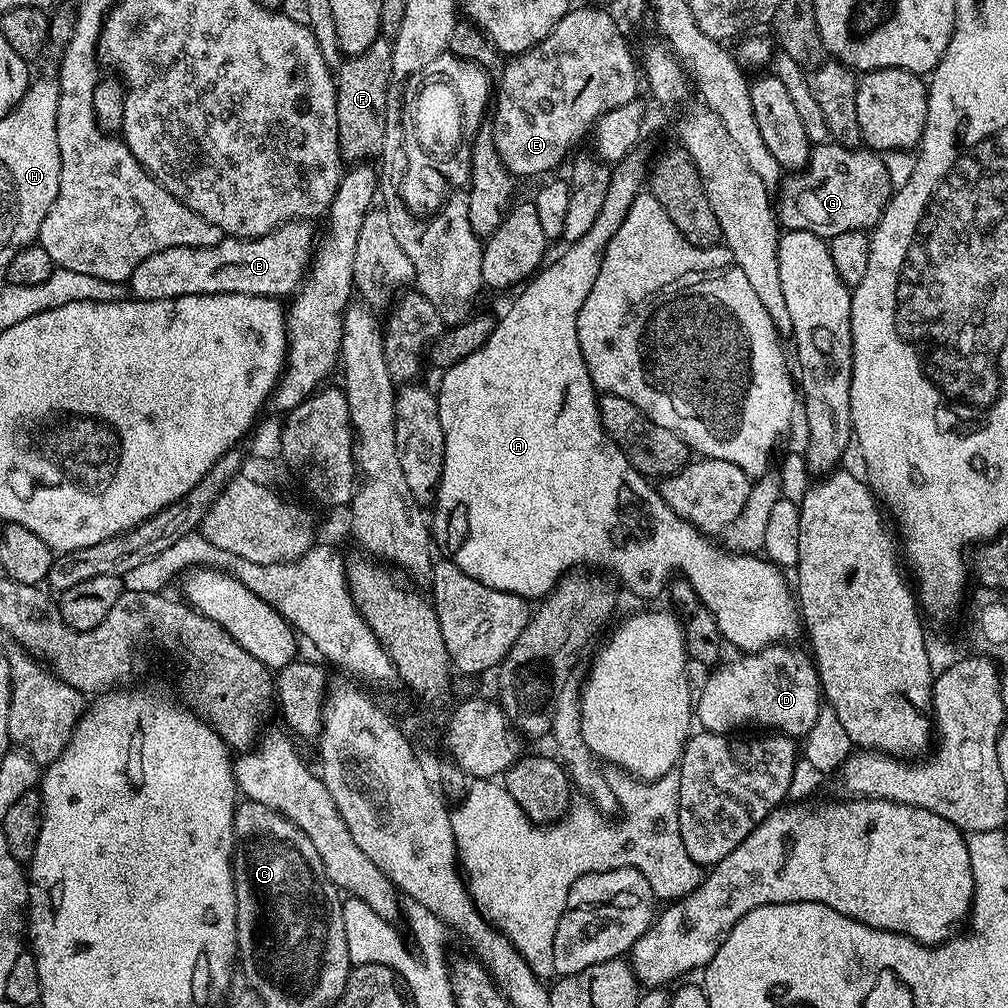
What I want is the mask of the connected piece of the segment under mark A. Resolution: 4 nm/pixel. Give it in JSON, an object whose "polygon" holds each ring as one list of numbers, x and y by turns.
{"polygon":[[633,150,628,157,615,165,612,168,610,190,606,190,602,211,598,213,598,219,594,221,594,226,590,226,590,230,586,230,586,234,582,234,582,238,571,241,567,245,568,249,553,264,545,263,540,271,523,285,524,293,509,306,508,313,504,317,500,316,495,321,495,328,481,349,475,350,474,354,463,358,441,375,444,377,440,380,436,401,438,402,438,418,442,422,446,450,442,462,442,478,440,485,436,487,434,497,434,509,436,508,434,536,437,541,445,540,450,547,456,548,455,562,461,570,470,574,470,578,482,582,482,586,518,594,529,602,536,602,547,596,565,574,579,569,581,566,587,566,592,570,612,568,611,575,621,585,624,583,640,600,648,600,651,596,658,595,660,587,664,588,668,581,679,574,683,579,688,580,701,605,713,615,713,620,717,623,717,630,727,643,729,640,734,647,741,648,739,651,744,654,761,652,772,644,795,641,792,639,798,634,801,635,802,632,798,604,794,599,794,592,789,581,788,584,784,581,785,573,767,558,761,558,756,554,737,554,731,550,725,550,719,543,711,544,708,541,711,539,705,533,698,531,690,522,678,518,664,504,659,491,653,485,652,488,648,485,651,484,649,477,634,470,634,466,630,466,626,454,622,454,619,446,606,434,600,421,598,393,592,384,590,370,582,358,582,350,578,346,578,310,582,310,582,302,586,302,586,294,590,294,590,289,594,287,594,278,598,278,598,270,602,270,602,258,606,254,606,246,610,246,610,238,614,238,614,234,618,234,618,226,622,226,622,222,626,222,626,214,630,210,634,198,639,196,645,187,649,175,649,161,647,159,644,161,640,150]]}

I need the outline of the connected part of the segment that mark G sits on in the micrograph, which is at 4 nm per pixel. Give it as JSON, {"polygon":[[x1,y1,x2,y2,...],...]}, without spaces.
{"polygon":[[835,142,815,145,803,172,789,175,779,185,780,201,775,201,774,211,781,229,806,230,815,236,831,238,875,228,894,192,884,160,883,155,864,146,844,148]]}

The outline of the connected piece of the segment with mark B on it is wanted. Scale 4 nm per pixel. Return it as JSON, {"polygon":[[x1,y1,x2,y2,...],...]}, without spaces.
{"polygon":[[290,220,282,226,278,226,270,234,259,236,253,240,222,238,216,244,211,244,209,248,170,246,170,250,158,250,158,254,150,254,150,258,142,258,142,262,138,262,138,266,134,266,130,281,131,295,138,300,161,300,162,298,197,296,198,294,291,297,299,288,301,280,307,273,308,265,312,262,314,251,312,226,307,220]]}

